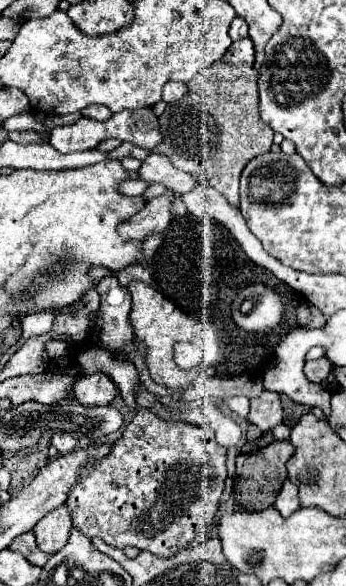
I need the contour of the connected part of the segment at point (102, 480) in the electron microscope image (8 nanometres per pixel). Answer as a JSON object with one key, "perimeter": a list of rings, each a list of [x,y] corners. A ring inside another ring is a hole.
{"perimeter":[[[141,407],[121,439],[113,443],[111,453],[105,455],[97,467],[89,467],[83,479],[71,489],[67,505],[73,515],[73,527],[88,537],[100,537],[117,549],[133,545],[155,555],[171,557],[187,547],[189,541],[211,529],[227,477],[225,457],[227,449],[215,443],[209,427],[167,423]]]}

